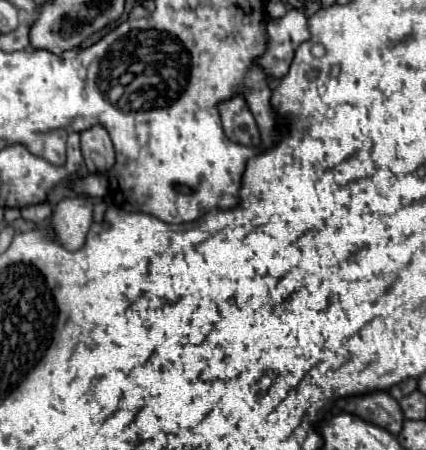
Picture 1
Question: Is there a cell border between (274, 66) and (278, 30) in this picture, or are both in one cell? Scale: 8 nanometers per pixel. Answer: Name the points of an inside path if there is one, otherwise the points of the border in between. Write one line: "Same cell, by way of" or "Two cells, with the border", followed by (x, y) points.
Same cell, by way of (269, 61)

